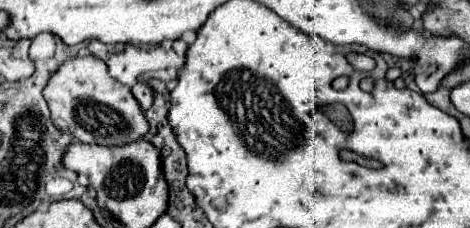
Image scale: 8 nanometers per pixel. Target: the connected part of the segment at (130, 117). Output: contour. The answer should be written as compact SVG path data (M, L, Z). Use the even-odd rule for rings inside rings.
M97 56L67 60L51 76L43 96L49 104L53 124L87 144L123 146L143 138L149 130L149 124L145 124L145 116L137 108L137 100L133 100L131 90L111 78L107 74L107 64Z

